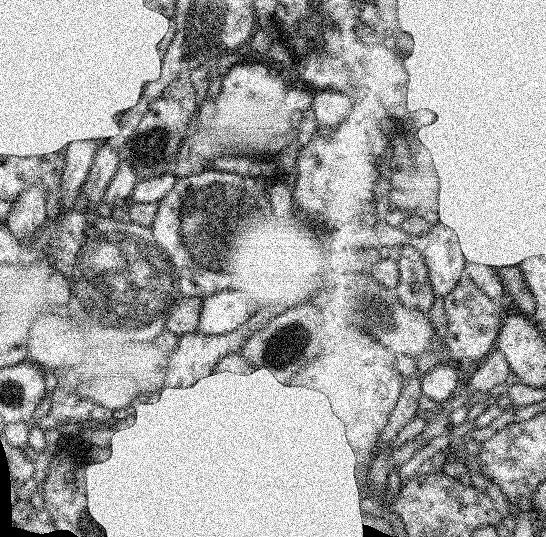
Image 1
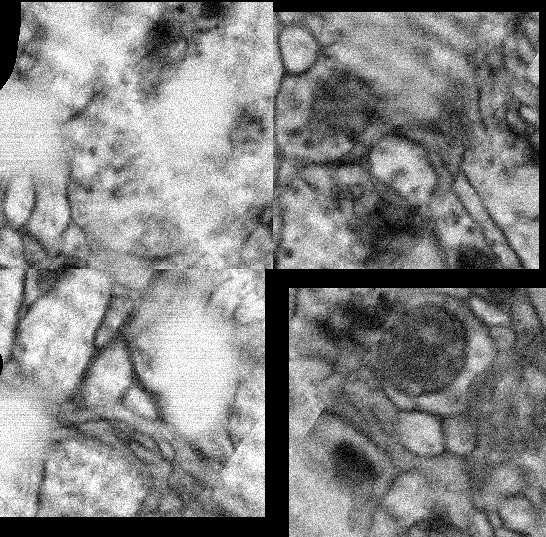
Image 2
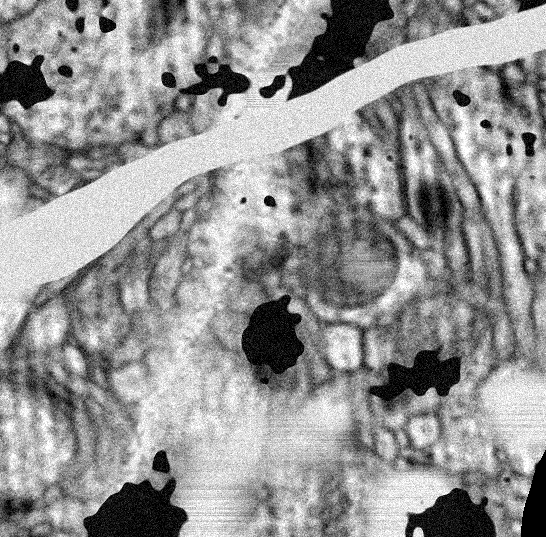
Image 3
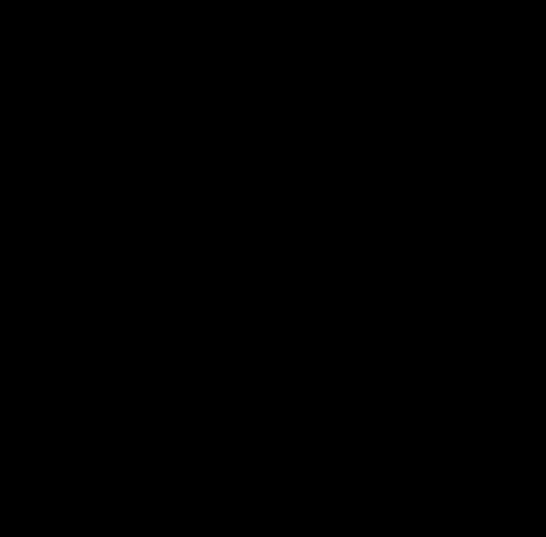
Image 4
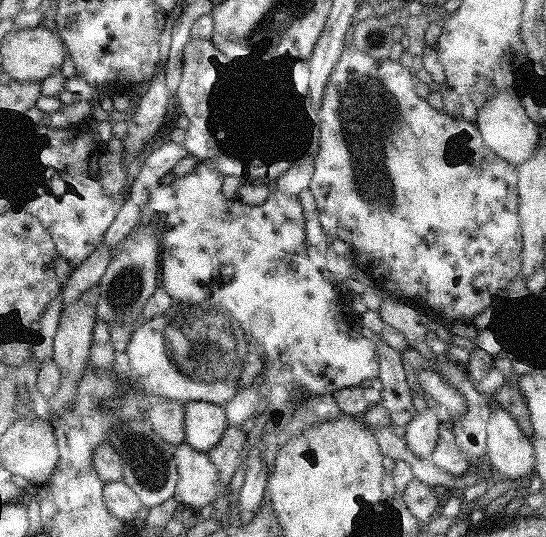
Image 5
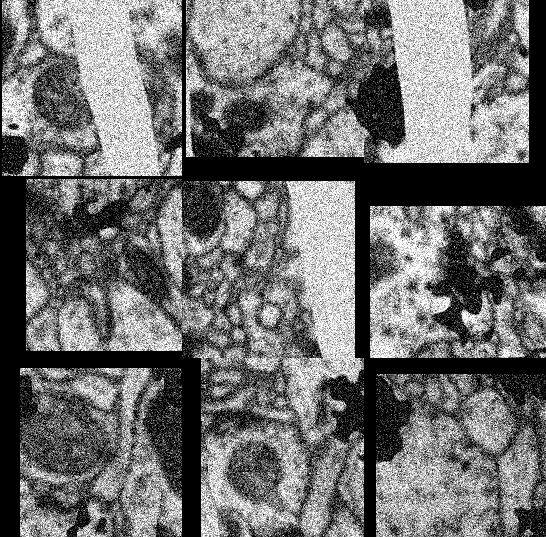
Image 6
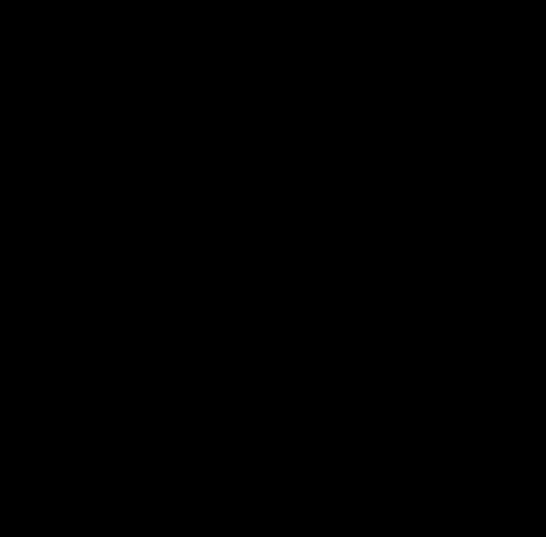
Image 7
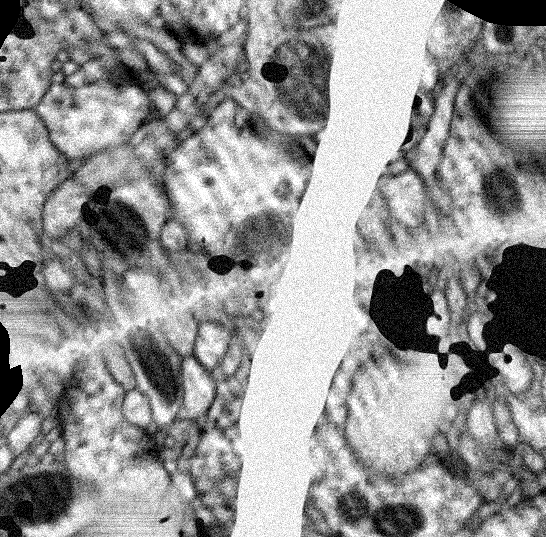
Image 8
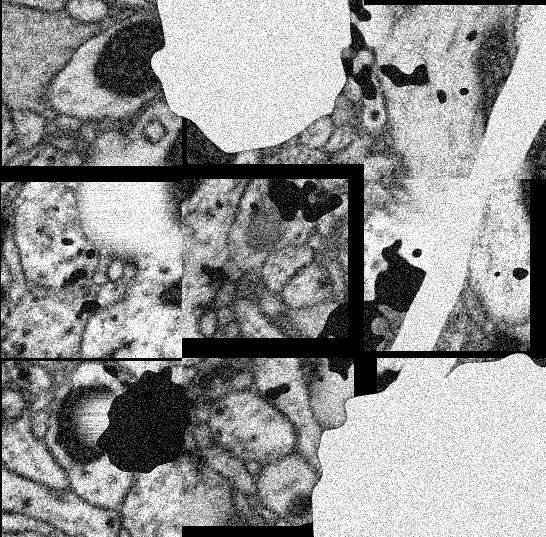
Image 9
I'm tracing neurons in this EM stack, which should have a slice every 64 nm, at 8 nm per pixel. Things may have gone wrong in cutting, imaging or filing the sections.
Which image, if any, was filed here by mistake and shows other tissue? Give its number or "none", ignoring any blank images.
9

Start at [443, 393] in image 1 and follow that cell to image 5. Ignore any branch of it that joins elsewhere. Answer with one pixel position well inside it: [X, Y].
[419, 497]

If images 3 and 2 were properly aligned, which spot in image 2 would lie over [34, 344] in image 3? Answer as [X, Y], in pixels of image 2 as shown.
[101, 391]

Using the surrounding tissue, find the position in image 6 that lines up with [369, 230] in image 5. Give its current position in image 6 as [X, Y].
[172, 510]

